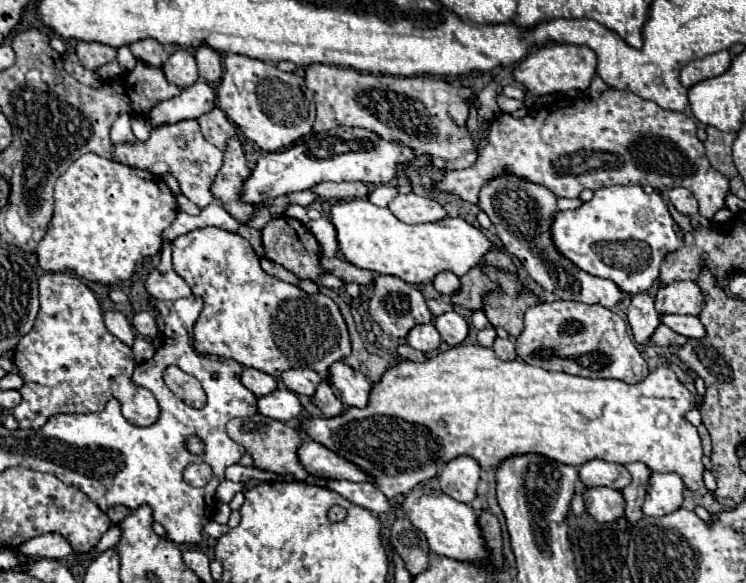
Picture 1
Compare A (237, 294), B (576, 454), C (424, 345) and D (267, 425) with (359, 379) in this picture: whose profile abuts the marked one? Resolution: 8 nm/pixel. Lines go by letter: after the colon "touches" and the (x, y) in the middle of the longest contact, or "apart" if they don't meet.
A: touches (332, 364)
B: touches (365, 405)
C: apart
D: apart

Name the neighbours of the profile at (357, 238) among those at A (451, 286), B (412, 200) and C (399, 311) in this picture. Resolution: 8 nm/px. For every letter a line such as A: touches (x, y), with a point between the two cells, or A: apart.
A: touches (445, 270)
B: touches (413, 223)
C: touches (399, 278)

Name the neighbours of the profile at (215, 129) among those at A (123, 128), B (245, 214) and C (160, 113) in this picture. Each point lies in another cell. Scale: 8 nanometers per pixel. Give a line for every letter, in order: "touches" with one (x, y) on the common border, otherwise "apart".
A: apart
B: touches (227, 142)
C: touches (207, 113)

